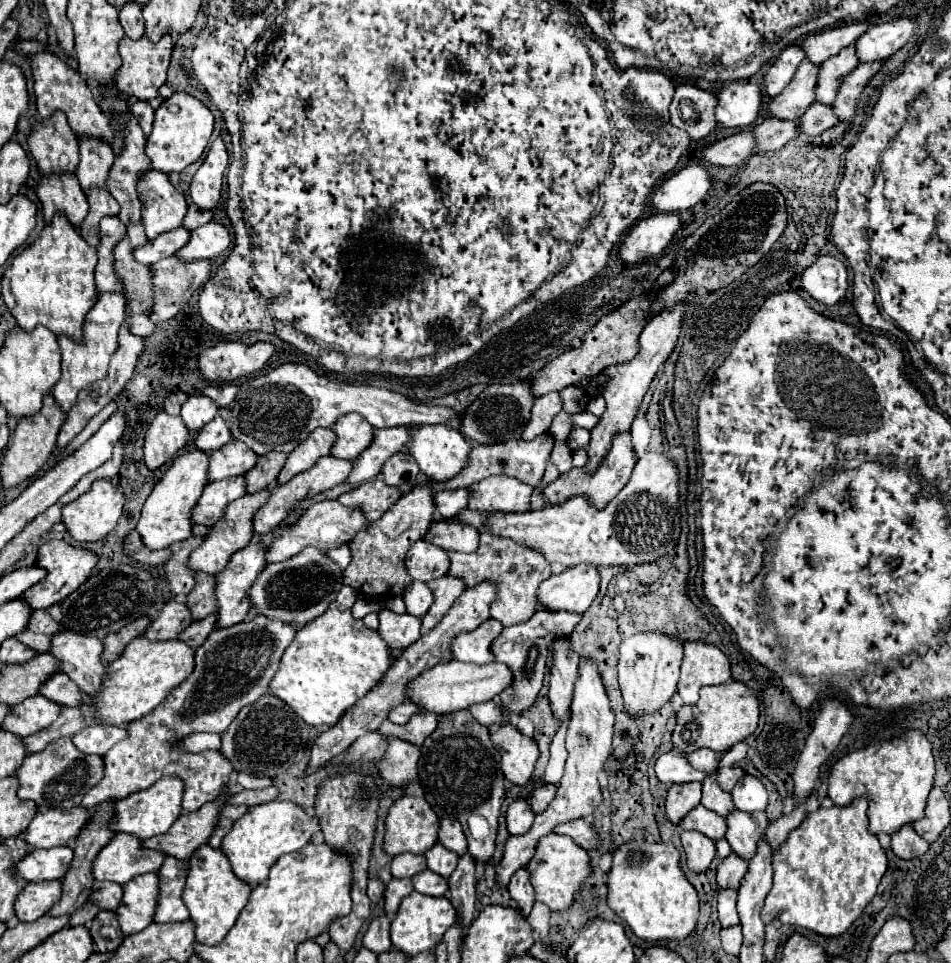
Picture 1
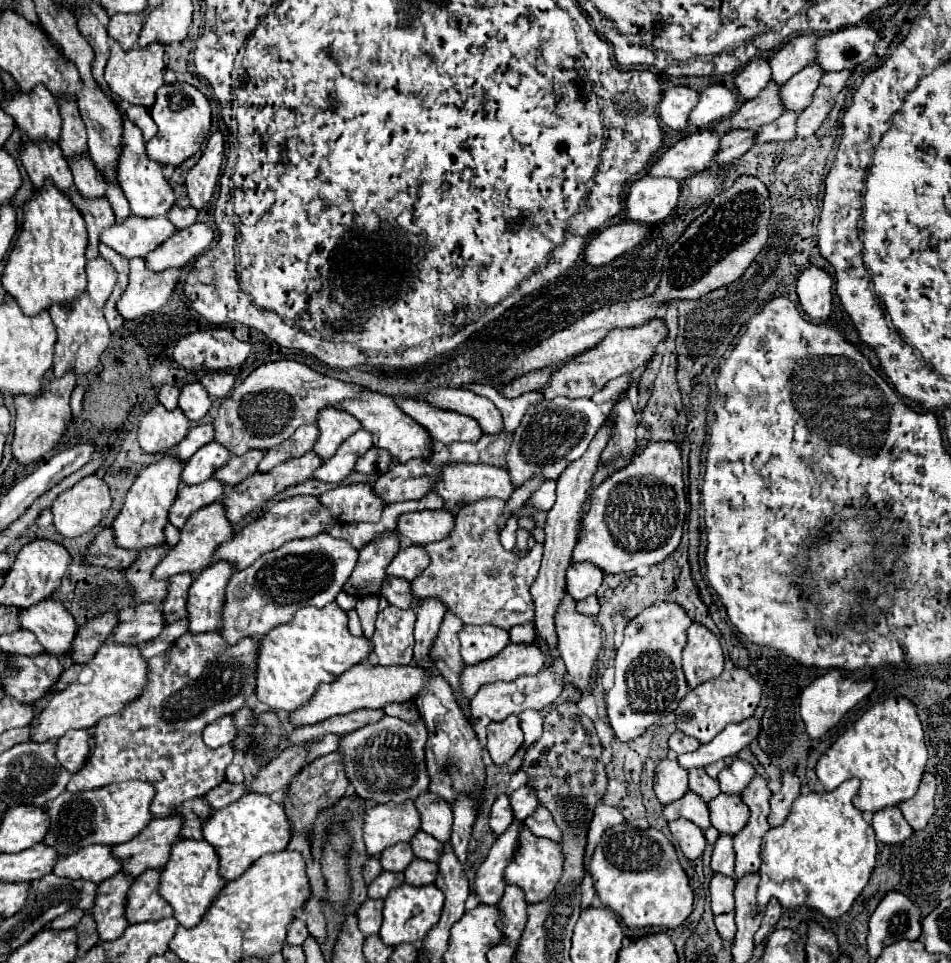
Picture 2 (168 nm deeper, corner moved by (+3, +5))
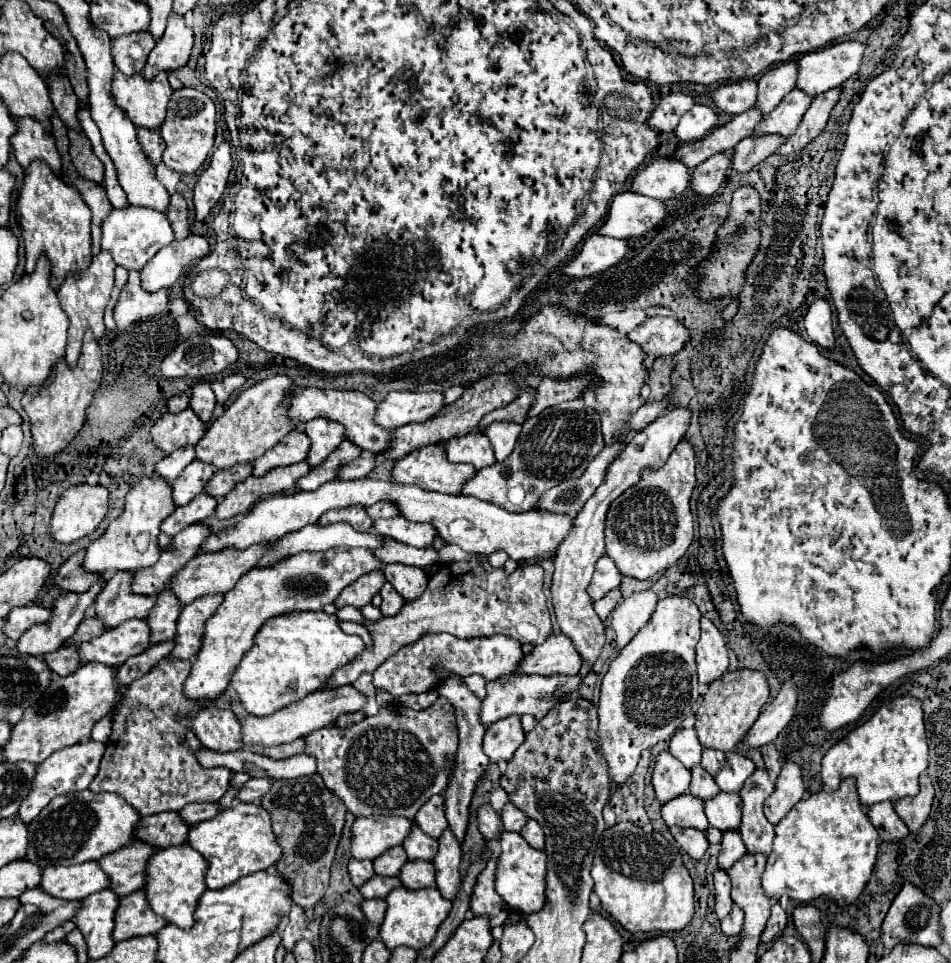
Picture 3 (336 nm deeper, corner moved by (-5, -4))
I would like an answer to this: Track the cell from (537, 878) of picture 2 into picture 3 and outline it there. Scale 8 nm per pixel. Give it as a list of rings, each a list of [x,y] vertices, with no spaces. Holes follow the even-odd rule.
[[[505,831],[499,837],[499,845],[501,845],[501,853],[495,869],[497,895],[503,897],[511,909],[523,915],[539,911],[545,905],[545,871],[547,871],[545,851],[527,845],[527,841],[519,833],[505,833]]]

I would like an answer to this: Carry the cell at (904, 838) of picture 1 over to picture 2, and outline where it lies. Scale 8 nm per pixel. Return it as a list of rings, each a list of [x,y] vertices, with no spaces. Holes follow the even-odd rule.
[[[897,806],[873,814],[873,830],[877,840],[883,844],[901,844],[913,834],[913,828],[907,824]]]

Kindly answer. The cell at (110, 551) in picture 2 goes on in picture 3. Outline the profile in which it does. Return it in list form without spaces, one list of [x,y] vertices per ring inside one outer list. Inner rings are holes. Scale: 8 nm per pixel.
[[[77,551],[73,553],[55,573],[55,585],[59,585],[59,589],[63,591],[77,591],[77,593],[85,593],[95,581],[99,575],[95,573],[89,573],[81,567],[83,563],[83,555],[85,551]]]

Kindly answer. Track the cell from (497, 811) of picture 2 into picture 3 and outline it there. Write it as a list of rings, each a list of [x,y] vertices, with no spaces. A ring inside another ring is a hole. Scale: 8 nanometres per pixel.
[[[487,803],[477,809],[477,829],[485,839],[499,839],[499,833],[503,833],[499,815]]]

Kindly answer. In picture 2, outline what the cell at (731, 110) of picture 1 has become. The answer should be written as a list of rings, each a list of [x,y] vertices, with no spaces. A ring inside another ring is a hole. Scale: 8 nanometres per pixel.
[[[713,84],[699,94],[699,104],[693,108],[689,122],[697,128],[709,128],[713,122],[729,118],[739,108],[739,94],[727,86]]]

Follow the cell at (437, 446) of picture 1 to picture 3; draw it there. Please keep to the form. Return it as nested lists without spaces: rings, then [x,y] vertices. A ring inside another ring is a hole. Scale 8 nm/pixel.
[[[297,387],[291,393],[291,403],[289,403],[289,409],[287,409],[287,417],[291,419],[291,423],[307,423],[315,417],[325,417],[325,419],[337,421],[345,427],[345,439],[349,439],[351,443],[357,443],[357,447],[367,449],[367,451],[377,455],[379,451],[389,447],[391,431],[375,425],[375,421],[373,421],[375,409],[377,409],[377,403],[371,401],[367,395],[363,395],[359,391],[333,391],[333,389],[303,389],[303,387]]]

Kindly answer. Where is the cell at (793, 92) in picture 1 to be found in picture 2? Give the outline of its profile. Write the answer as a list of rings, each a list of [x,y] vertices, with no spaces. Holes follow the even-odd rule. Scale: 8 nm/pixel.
[[[769,82],[767,88],[753,100],[747,100],[741,104],[741,108],[727,120],[719,122],[713,130],[715,132],[727,132],[731,128],[747,128],[755,130],[763,124],[771,124],[779,114],[783,114],[783,102],[779,102],[779,90],[781,86],[777,82]]]

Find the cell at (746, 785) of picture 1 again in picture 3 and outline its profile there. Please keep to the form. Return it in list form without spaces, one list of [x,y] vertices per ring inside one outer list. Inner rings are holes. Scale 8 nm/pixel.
[[[731,751],[727,753],[727,763],[723,765],[723,771],[715,775],[715,783],[719,785],[721,791],[737,793],[753,771],[755,771],[755,765],[751,759],[747,759],[745,755],[739,755],[739,751]]]

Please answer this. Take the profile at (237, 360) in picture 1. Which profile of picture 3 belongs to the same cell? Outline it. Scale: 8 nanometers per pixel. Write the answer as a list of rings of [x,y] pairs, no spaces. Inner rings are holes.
[[[197,335],[175,345],[161,361],[161,373],[167,379],[175,377],[213,377],[237,361],[237,349],[227,337]]]

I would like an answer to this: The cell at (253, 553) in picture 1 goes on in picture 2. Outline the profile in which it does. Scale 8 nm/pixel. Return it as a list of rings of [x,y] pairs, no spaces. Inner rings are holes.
[[[215,562],[203,570],[191,584],[187,610],[189,610],[189,632],[201,634],[217,630],[219,610],[223,608],[223,594],[231,574],[235,574],[233,562]]]

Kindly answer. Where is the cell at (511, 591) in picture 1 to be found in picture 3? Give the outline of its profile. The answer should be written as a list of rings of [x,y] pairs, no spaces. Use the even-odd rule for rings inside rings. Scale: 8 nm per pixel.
[[[485,555],[459,563],[445,563],[429,579],[425,593],[417,601],[405,603],[395,617],[383,617],[379,621],[365,619],[363,627],[371,633],[373,647],[365,647],[363,655],[357,655],[347,667],[335,671],[335,675],[323,683],[323,689],[343,687],[353,683],[361,673],[373,673],[401,647],[429,633],[449,633],[459,639],[507,635],[519,643],[543,643],[551,635],[551,617],[543,595],[543,569],[539,565],[525,565],[507,575],[503,569],[493,569]]]

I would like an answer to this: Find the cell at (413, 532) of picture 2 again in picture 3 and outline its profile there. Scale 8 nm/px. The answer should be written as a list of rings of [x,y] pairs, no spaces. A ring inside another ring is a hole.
[[[403,517],[393,519],[377,519],[373,521],[373,531],[379,535],[393,537],[397,541],[403,541],[413,547],[433,547],[433,539],[437,537],[437,531],[427,523],[411,523]]]

